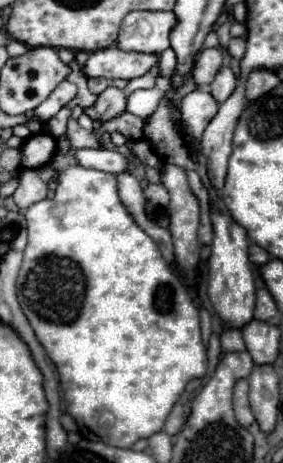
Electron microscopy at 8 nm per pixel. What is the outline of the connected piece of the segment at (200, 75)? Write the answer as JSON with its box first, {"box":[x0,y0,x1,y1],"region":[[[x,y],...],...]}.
{"box":[191,48,223,88],"region":[[[205,48],[199,52],[199,56],[195,60],[195,66],[191,70],[191,78],[195,80],[195,84],[199,88],[207,88],[213,82],[221,64],[223,64],[223,54],[217,48]]]}

